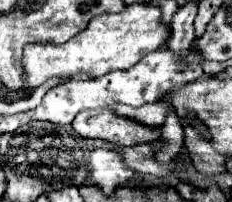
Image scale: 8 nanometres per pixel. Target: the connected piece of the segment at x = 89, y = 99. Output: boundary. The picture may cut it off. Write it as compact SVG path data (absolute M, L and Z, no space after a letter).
M168 50L166 52L150 52L144 56L134 68L130 70L118 70L110 72L108 76L96 78L96 80L70 80L64 82L52 90L46 92L42 104L28 112L30 120L48 120L60 126L68 126L74 116L84 110L84 108L114 108L114 104L128 104L128 106L144 106L144 104L156 104L164 92L170 92L172 88L180 88L192 80L198 80L204 76L203 69L200 68L200 56L194 52L190 54L188 60L174 58Z

